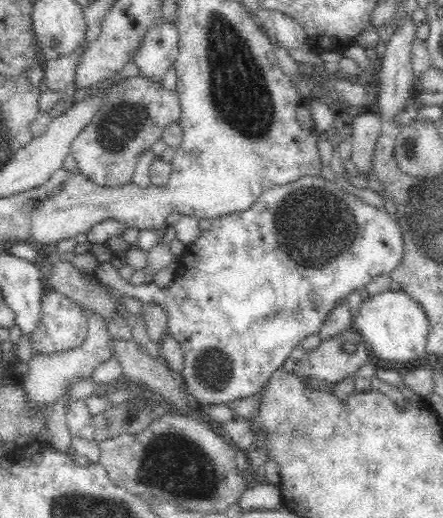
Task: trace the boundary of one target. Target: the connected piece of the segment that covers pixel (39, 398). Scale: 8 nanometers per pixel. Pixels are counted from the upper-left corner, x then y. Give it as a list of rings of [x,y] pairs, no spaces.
[[[98,313],[90,314],[88,320],[88,335],[86,341],[79,347],[60,354],[37,354],[29,362],[28,372],[21,378],[20,388],[26,402],[35,404],[44,415],[51,415],[53,407],[64,394],[68,394],[68,388],[76,380],[90,380],[92,372],[100,364],[113,358],[113,340],[108,335],[103,316]]]

